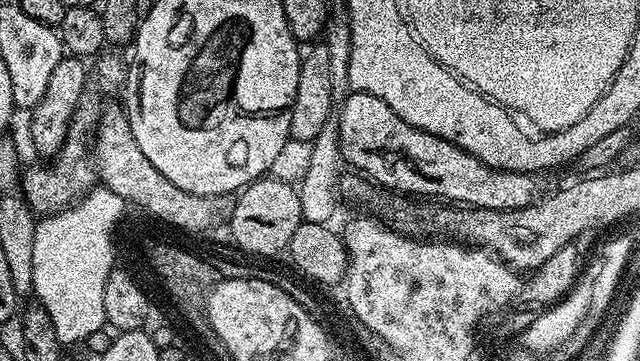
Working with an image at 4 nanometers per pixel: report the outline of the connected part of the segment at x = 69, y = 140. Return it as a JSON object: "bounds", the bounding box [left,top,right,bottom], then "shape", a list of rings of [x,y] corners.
{"bounds":[22,50,126,218],"shape":[[[104,50],[95,57],[94,63],[96,63],[96,72],[94,68],[94,79],[91,81],[90,90],[84,91],[82,98],[78,102],[78,106],[74,110],[72,120],[68,123],[68,133],[64,135],[62,146],[47,162],[40,162],[44,164],[36,164],[33,168],[25,167],[23,169],[22,191],[24,200],[37,217],[43,218],[45,216],[51,216],[53,212],[61,212],[62,209],[69,208],[69,206],[83,198],[87,192],[92,191],[94,185],[97,183],[98,177],[96,174],[92,147],[96,135],[96,126],[102,115],[100,96],[108,96],[111,92],[117,91],[116,93],[119,93],[121,91],[122,85],[126,79],[126,73],[124,73],[124,64],[126,68],[126,60],[125,57],[123,60],[123,58],[116,53],[116,50]]]}

